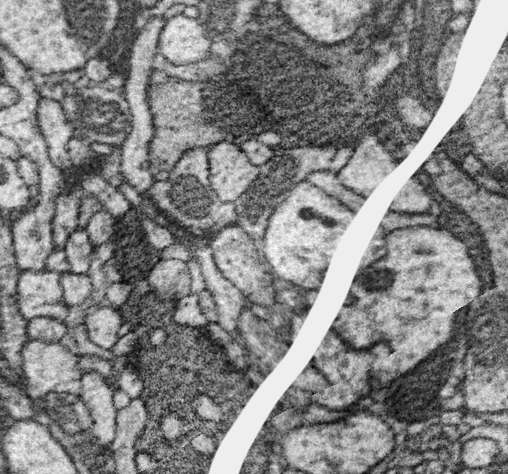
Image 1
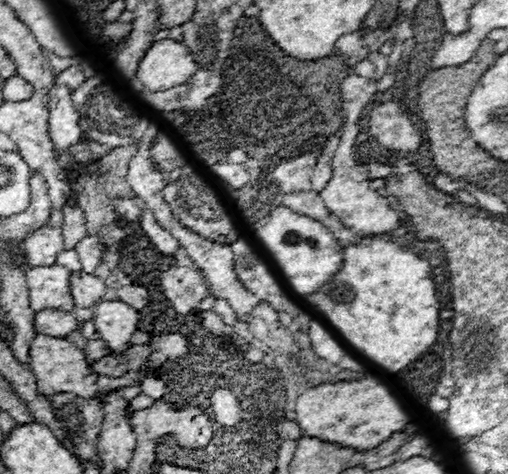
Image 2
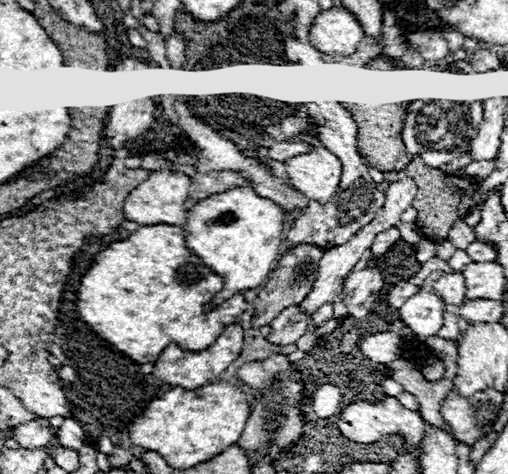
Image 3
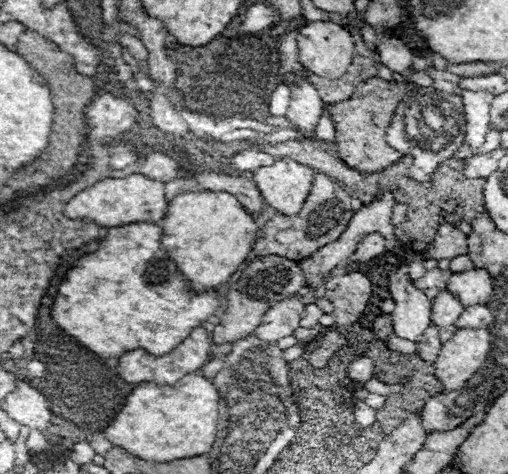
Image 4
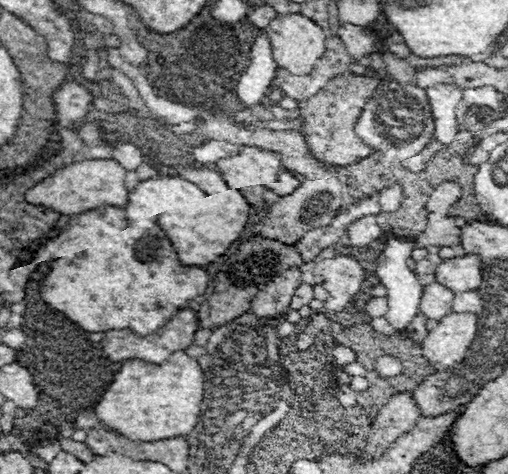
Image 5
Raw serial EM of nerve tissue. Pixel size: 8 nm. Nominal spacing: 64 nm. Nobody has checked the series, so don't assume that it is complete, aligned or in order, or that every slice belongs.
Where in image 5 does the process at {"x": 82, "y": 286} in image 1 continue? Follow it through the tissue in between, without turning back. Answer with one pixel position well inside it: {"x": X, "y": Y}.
{"x": 437, "y": 302}

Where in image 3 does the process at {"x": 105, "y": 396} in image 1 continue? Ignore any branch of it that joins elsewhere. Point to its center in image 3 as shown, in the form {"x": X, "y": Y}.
{"x": 439, "y": 447}

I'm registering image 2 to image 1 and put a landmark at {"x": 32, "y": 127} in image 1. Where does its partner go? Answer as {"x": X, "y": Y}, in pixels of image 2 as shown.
{"x": 43, "y": 127}

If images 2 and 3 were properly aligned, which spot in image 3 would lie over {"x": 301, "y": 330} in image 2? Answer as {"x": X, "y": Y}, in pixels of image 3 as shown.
{"x": 250, "y": 337}

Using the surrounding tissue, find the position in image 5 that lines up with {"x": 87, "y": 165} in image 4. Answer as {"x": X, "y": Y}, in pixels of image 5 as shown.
{"x": 51, "y": 150}

